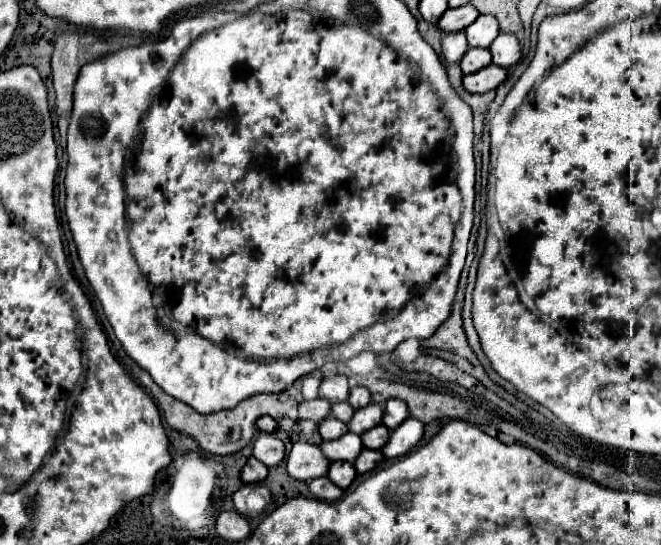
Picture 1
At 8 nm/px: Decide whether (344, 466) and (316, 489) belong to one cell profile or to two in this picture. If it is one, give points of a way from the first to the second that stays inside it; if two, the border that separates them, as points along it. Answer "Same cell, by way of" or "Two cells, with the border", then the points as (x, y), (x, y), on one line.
Two cells, with the border (327, 476), (328, 479), (330, 479), (330, 481), (334, 483), (334, 485), (337, 485), (338, 487), (340, 487), (340, 489), (344, 490)

